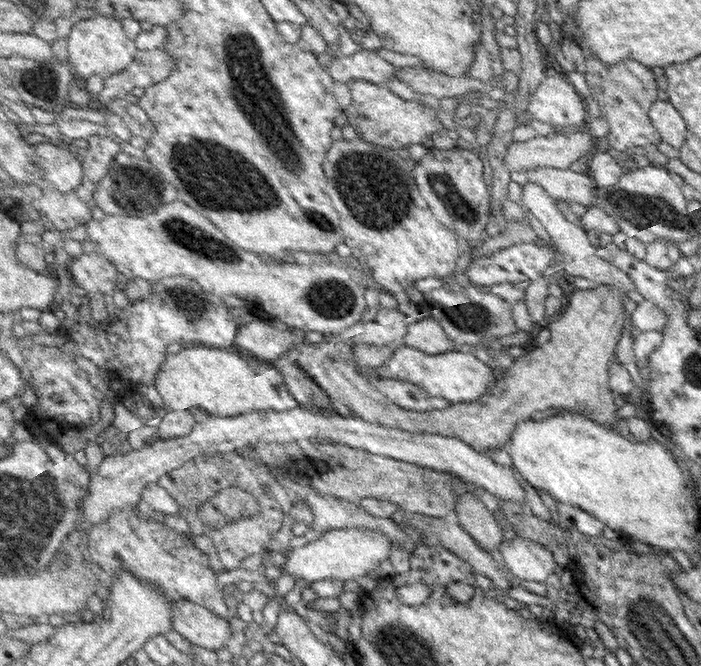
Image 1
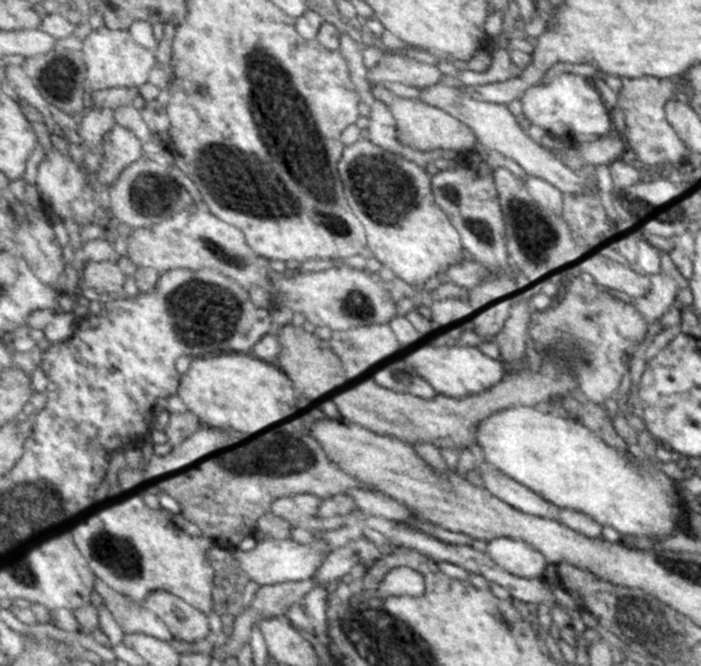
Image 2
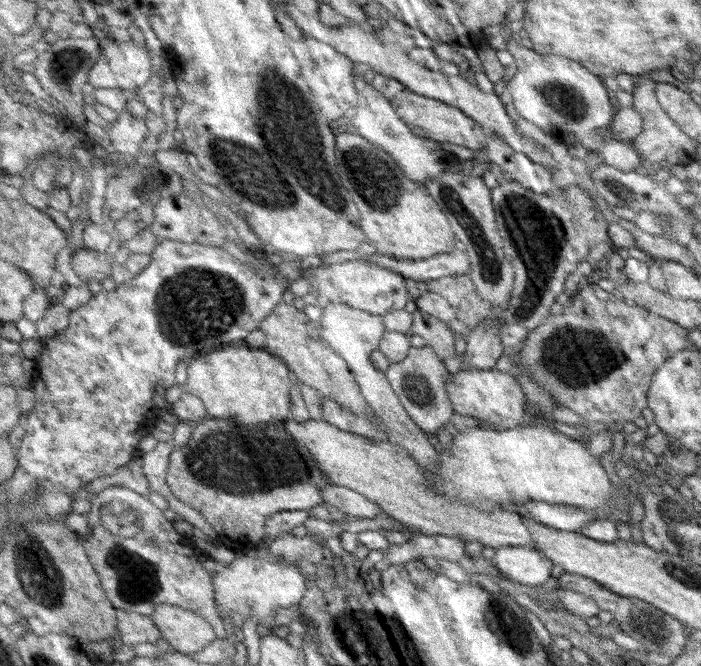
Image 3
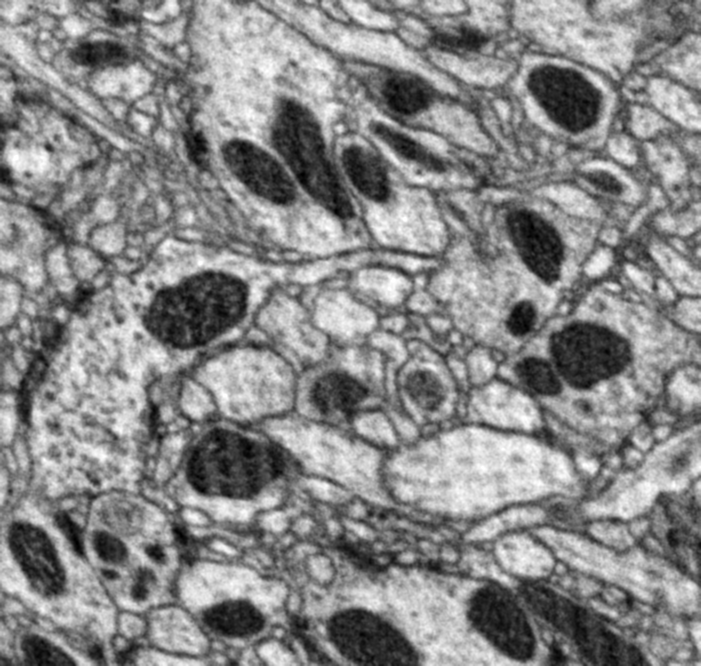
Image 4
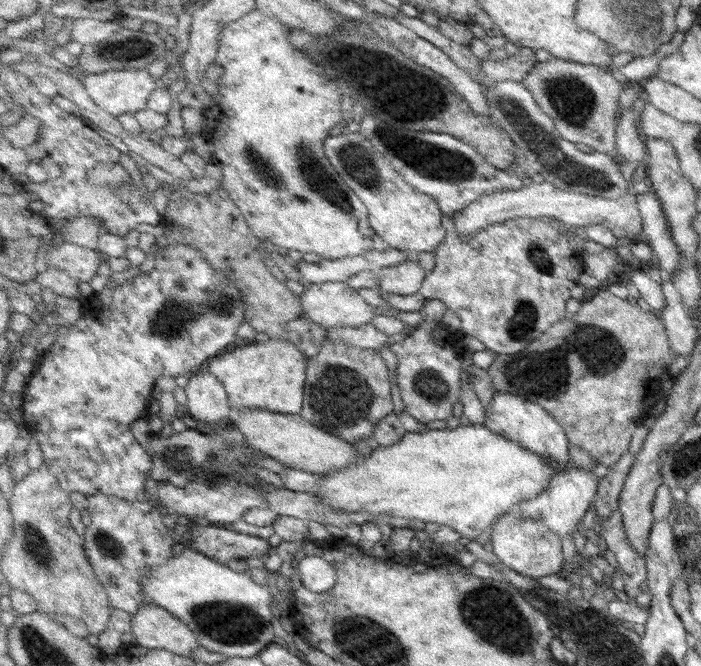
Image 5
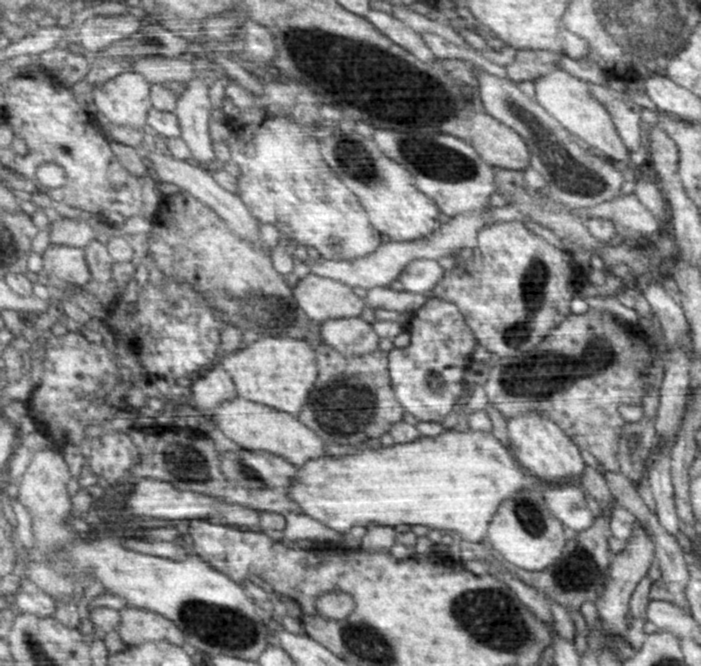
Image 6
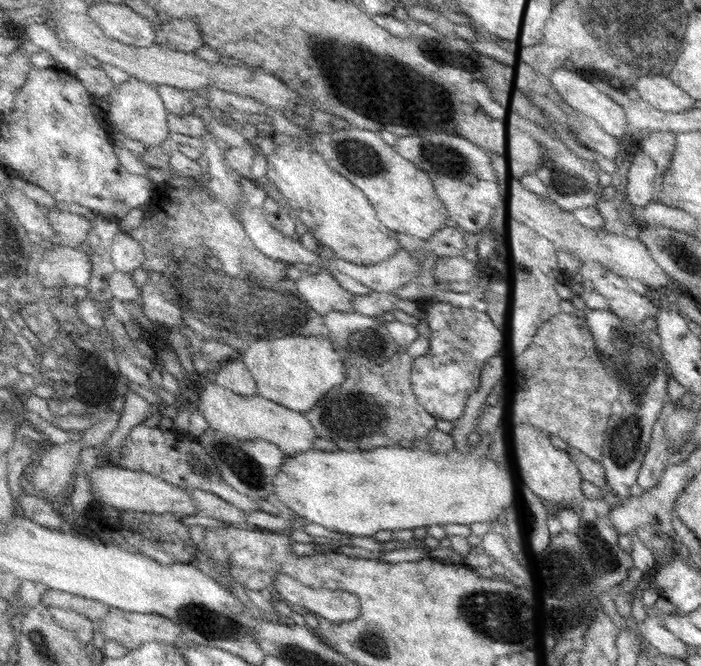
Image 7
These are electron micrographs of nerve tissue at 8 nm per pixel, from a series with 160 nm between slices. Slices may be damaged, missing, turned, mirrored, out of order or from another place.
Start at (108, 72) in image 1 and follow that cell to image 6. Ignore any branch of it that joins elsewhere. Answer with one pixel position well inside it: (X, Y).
(126, 101)

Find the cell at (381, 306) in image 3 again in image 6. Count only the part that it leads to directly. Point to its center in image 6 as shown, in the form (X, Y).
(423, 276)

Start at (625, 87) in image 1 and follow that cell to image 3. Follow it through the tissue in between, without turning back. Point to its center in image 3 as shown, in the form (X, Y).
(665, 145)

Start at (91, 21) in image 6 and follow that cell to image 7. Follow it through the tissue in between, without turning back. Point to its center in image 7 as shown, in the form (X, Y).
(121, 23)

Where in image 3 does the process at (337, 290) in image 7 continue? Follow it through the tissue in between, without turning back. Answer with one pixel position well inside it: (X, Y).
(355, 335)

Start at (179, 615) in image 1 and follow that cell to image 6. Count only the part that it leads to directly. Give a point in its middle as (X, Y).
(136, 627)

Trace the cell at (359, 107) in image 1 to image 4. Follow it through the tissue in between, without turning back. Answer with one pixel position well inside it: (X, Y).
(409, 100)

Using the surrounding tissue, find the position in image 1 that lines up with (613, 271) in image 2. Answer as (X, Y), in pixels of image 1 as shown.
(628, 277)

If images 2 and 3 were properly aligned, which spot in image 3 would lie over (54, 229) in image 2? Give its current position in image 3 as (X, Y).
(49, 220)

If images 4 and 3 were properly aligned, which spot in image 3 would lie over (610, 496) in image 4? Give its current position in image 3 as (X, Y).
(610, 496)

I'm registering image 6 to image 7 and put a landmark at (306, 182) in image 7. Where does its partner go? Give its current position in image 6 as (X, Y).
(298, 182)

